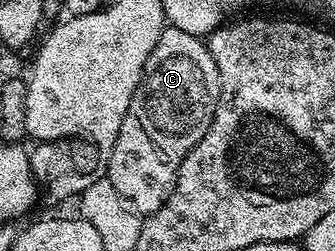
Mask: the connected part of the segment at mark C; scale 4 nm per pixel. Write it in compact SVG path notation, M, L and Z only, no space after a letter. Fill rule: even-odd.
M174 26L163 31L159 36L159 44L155 44L151 56L147 56L143 76L135 88L135 96L131 96L131 104L127 108L127 116L123 116L119 136L107 154L107 177L119 195L129 200L140 215L148 216L159 212L159 208L163 208L163 204L171 196L177 173L187 152L191 152L191 148L195 148L195 144L203 140L207 128L211 128L211 120L219 104L220 91L219 68L215 68L215 60L208 45L198 35L188 34ZM153 104L161 104L161 114L153 112Z

